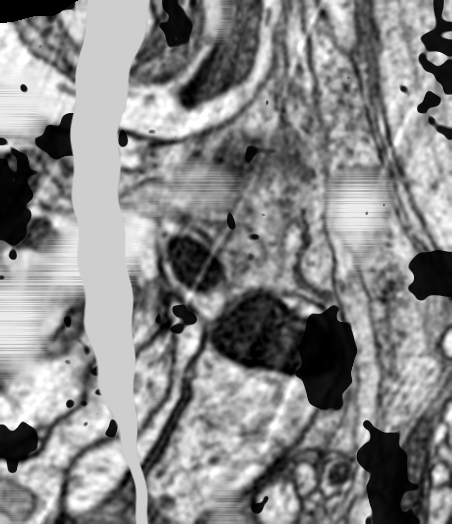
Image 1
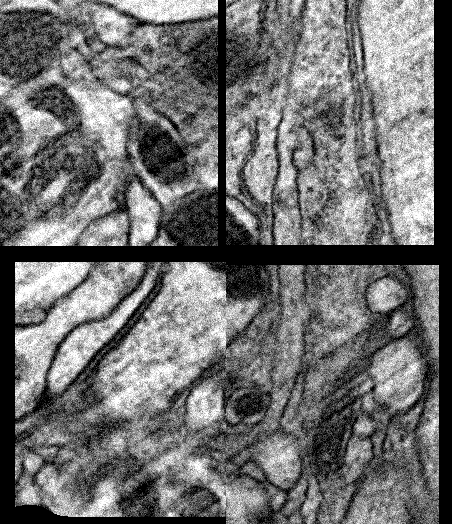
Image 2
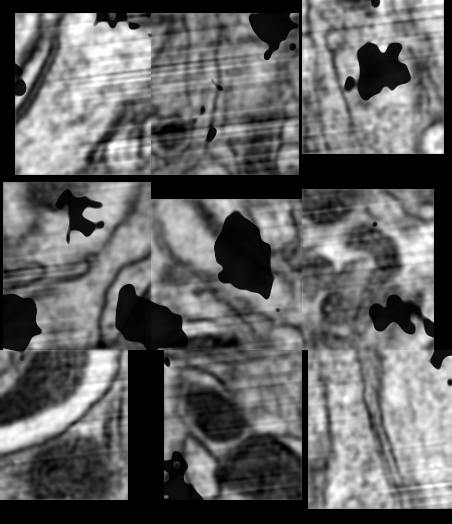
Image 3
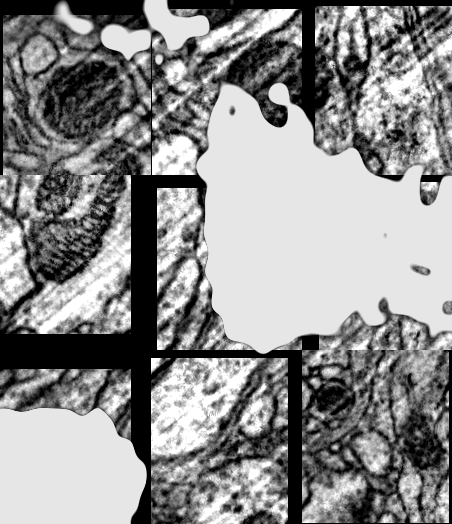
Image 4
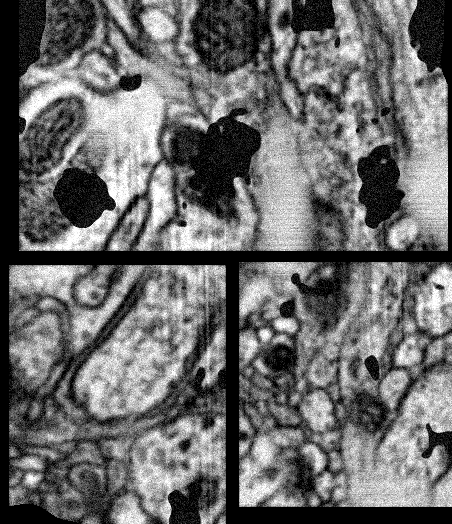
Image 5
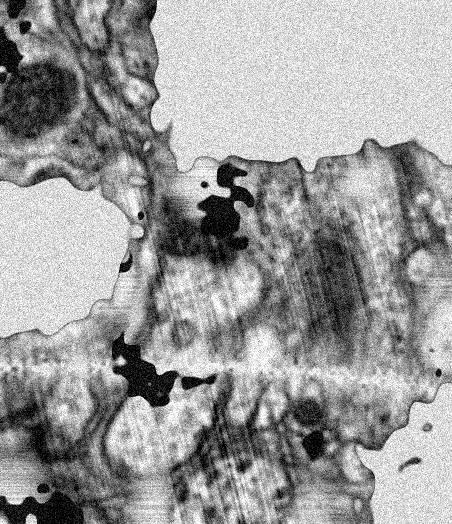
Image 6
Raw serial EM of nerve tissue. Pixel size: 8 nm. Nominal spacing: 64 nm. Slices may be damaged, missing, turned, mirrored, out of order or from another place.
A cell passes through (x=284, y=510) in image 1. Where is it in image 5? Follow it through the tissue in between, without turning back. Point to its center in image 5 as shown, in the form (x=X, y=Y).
(x=213, y=361)

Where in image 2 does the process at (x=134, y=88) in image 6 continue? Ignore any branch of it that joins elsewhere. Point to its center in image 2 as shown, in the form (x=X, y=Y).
(x=116, y=30)

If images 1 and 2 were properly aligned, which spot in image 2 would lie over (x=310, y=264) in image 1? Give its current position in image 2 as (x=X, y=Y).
(x=253, y=172)

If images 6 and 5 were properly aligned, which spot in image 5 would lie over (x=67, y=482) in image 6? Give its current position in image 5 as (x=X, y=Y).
(x=30, y=422)

